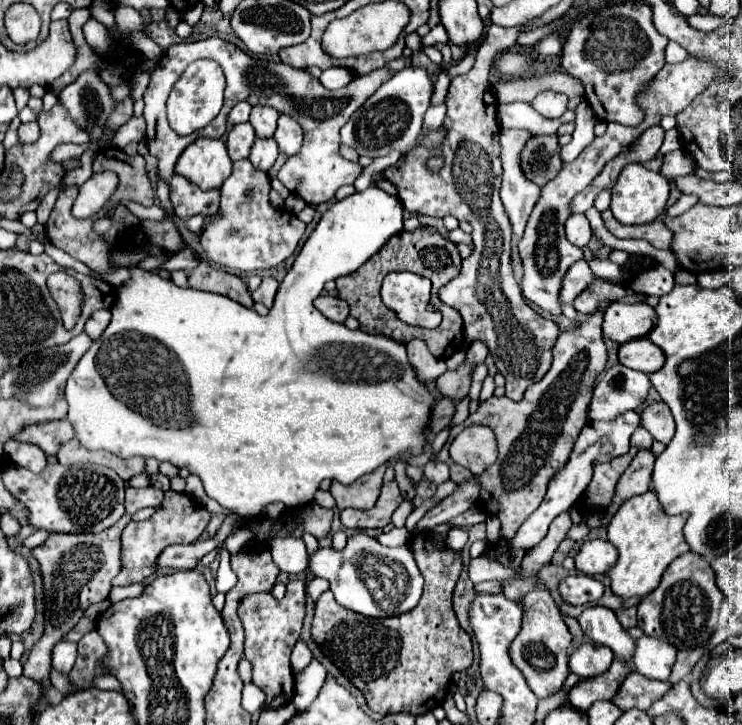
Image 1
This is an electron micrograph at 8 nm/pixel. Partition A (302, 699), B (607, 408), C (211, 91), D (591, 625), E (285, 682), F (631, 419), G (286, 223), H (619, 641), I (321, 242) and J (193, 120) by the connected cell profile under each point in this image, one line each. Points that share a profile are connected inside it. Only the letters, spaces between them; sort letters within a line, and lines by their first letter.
A
B
C J
D H
E
F
G
I

